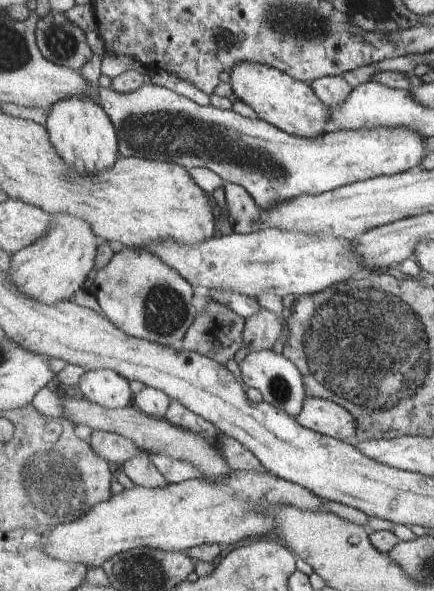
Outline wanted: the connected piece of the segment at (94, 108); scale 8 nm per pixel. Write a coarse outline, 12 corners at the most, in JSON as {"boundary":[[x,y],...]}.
{"boundary":[[94,95],[47,112],[57,152],[79,176],[121,157],[118,130]]}

